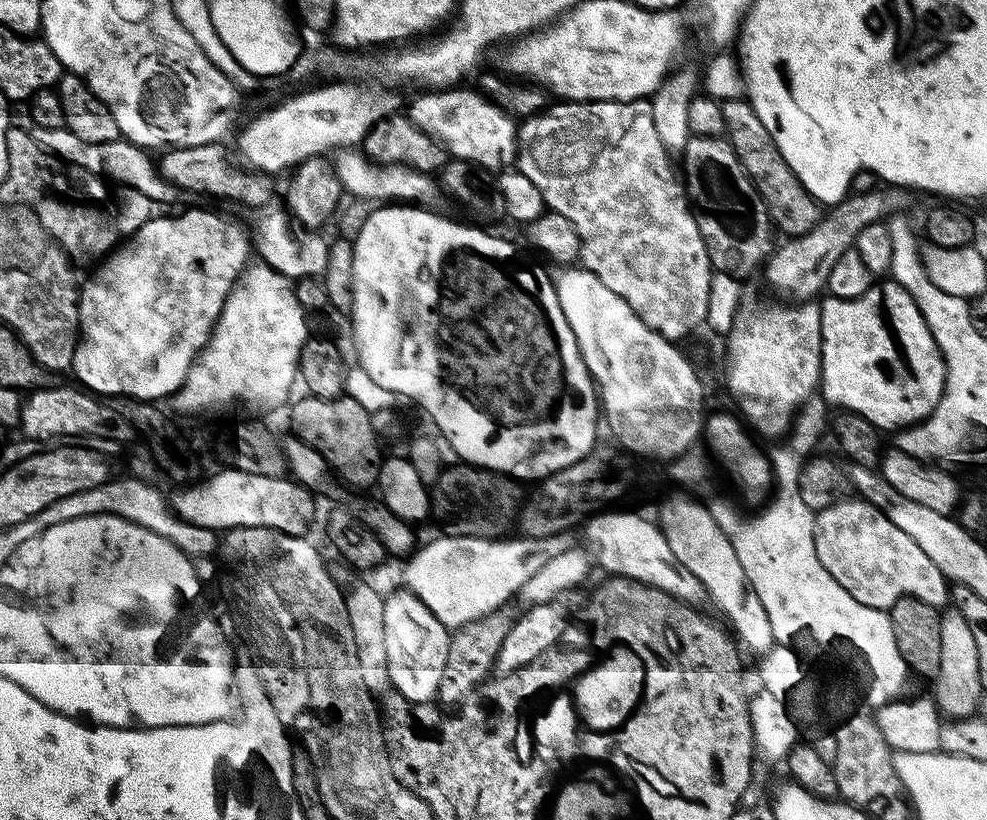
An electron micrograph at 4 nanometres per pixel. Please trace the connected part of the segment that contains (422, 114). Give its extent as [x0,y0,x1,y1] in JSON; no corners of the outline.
[406,87,518,170]

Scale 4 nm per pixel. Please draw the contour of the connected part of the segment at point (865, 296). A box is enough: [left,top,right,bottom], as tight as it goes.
[818,278,944,430]

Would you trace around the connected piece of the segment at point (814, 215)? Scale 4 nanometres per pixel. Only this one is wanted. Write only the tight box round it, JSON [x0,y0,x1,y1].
[722,98,822,238]

